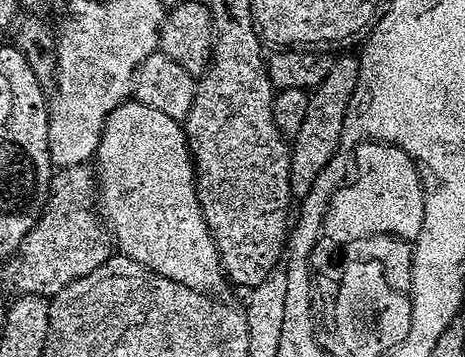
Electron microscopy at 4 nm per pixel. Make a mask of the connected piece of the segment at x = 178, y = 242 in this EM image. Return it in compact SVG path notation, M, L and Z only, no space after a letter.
M131 101L108 117L98 143L97 180L101 188L101 211L103 207L101 219L113 236L118 250L123 250L122 254L130 262L140 263L150 271L164 275L166 279L176 279L178 283L188 285L213 282L215 274L218 276L221 271L219 250L215 248L215 238L203 220L197 187L193 182L187 132L180 120L165 117L165 113L157 113L157 109L149 109L143 103Z

